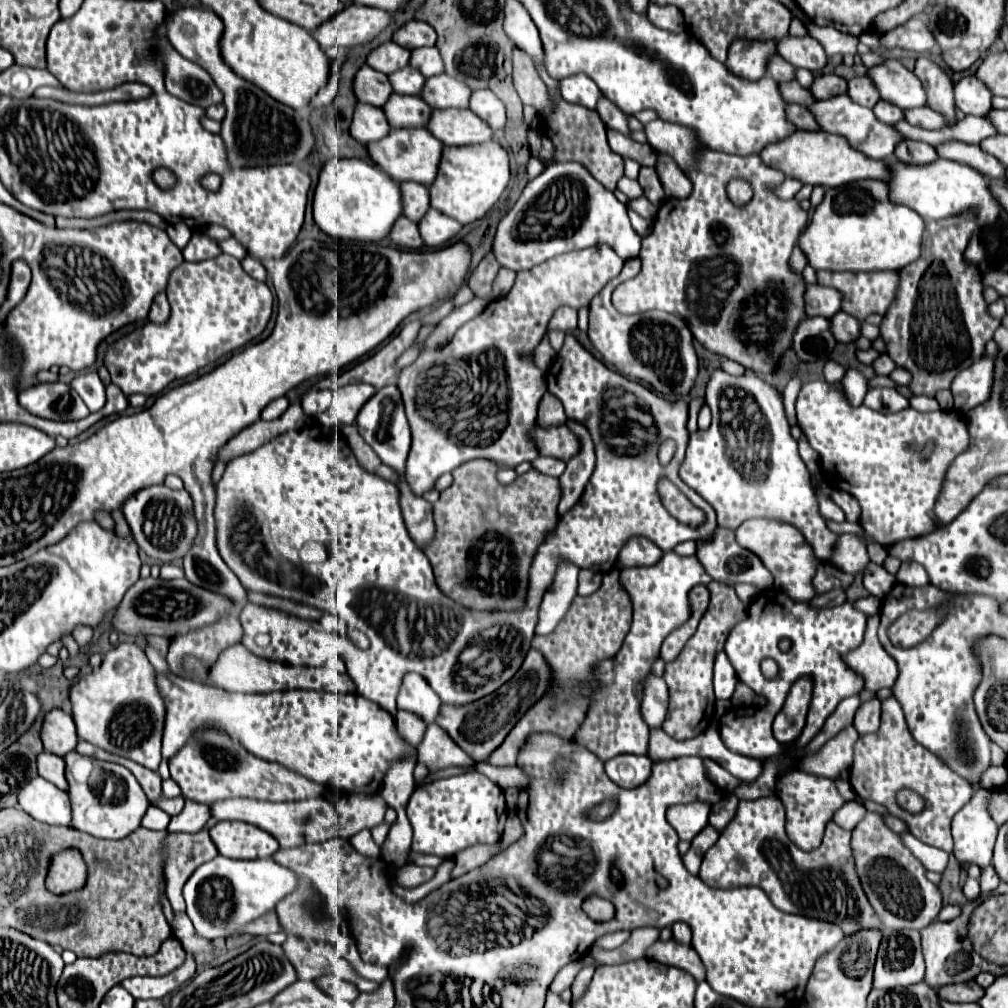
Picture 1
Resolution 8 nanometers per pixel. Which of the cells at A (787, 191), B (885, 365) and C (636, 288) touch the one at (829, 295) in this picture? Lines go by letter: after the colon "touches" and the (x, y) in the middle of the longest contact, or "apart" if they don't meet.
A: apart
B: apart
C: touches (803, 301)

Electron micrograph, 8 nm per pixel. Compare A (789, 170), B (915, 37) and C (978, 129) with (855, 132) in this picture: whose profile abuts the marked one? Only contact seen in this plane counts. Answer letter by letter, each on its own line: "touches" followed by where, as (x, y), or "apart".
A: touches (851, 145)
B: apart
C: touches (898, 131)

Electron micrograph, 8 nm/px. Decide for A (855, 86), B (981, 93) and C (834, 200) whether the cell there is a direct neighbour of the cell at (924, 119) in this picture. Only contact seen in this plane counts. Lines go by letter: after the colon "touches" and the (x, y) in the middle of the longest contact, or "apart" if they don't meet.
A: apart
B: apart
C: apart

